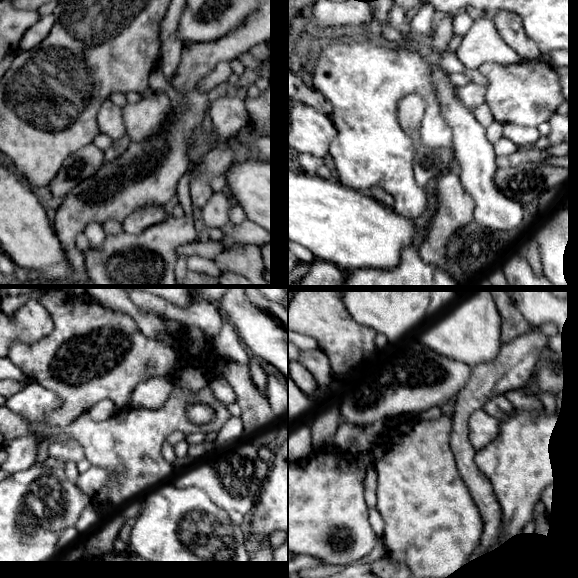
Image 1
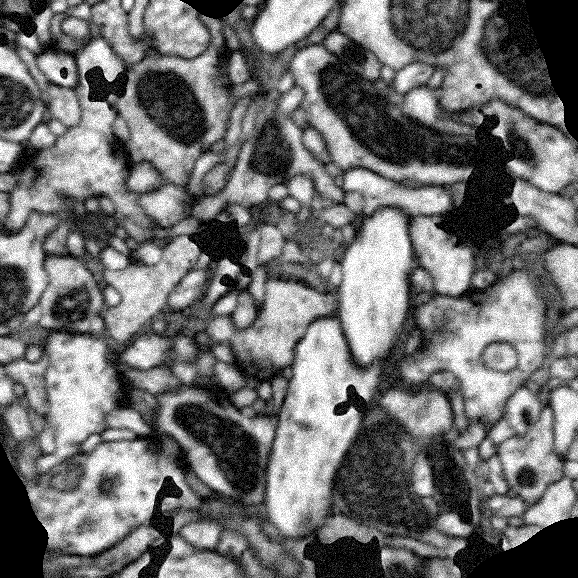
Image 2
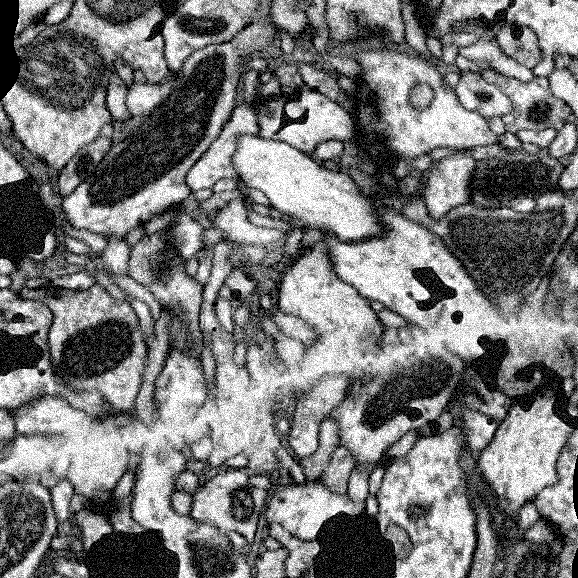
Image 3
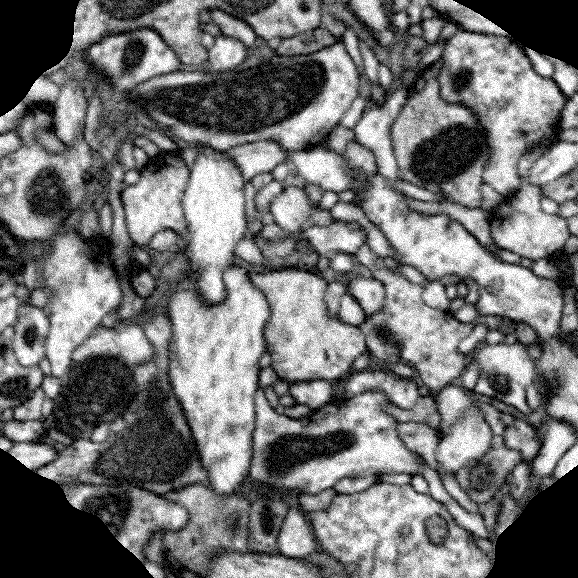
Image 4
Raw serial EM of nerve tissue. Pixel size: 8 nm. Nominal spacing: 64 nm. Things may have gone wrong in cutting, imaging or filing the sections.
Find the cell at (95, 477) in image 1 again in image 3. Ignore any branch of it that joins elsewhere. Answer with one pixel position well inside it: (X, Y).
(60, 494)

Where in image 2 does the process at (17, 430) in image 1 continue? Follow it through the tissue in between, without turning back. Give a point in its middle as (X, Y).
(78, 28)

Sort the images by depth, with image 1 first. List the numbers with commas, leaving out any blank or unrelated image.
1, 2, 3, 4

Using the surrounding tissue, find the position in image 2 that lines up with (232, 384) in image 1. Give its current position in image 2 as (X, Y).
(176, 249)

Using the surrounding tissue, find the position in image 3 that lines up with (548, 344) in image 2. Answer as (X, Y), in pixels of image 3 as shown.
(422, 46)

